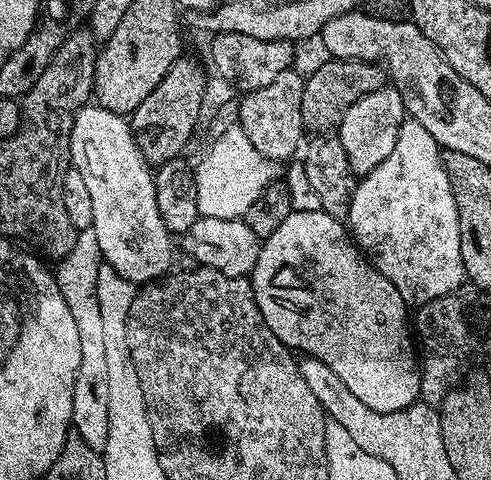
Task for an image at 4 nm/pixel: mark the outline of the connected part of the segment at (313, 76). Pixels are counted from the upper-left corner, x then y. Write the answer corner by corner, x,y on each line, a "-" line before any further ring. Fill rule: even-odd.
330,58
321,63
305,79
303,89
303,121
309,133
329,133
338,126
345,111
365,94
386,86
387,72
380,63
365,63
361,59

